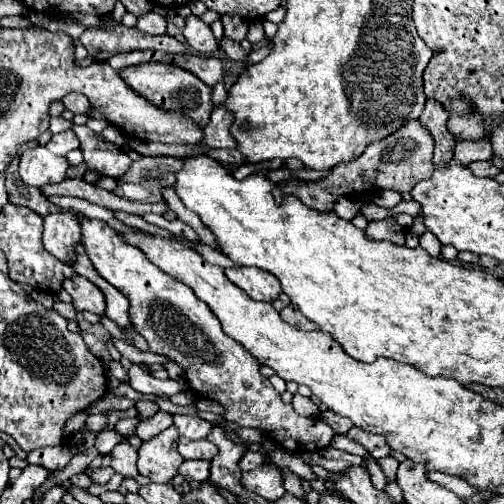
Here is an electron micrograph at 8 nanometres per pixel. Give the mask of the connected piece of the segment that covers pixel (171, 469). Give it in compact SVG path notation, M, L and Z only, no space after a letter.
M170 425L138 449L138 471L152 483L170 483L178 475L182 457L176 451L178 429Z

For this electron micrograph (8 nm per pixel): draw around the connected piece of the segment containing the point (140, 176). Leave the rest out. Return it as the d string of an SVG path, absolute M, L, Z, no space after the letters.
M146 155L138 161L132 161L124 177L116 177L116 193L128 201L140 203L160 203L162 191L176 185L176 173L184 157L170 155Z

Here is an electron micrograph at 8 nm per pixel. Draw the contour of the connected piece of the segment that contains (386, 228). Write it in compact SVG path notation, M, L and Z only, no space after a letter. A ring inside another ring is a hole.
M392 219L369 222L366 227L366 237L372 241L392 241L396 245L404 245L404 235L406 229L402 229L402 226Z

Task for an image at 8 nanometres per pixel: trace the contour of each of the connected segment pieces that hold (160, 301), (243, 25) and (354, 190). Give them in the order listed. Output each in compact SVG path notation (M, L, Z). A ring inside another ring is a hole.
M82 221L82 245L96 271L130 301L132 327L148 341L150 351L164 355L184 369L184 377L194 393L210 397L224 407L224 419L240 427L254 427L268 433L280 447L304 453L320 451L332 443L334 429L320 417L302 417L290 403L280 399L272 383L260 375L260 363L238 341L230 339L214 313L192 289L164 271L156 269L140 249L122 241L104 221Z
M222 15L220 17L222 25L224 25L224 35L230 37L230 39L236 39L236 41L242 41L246 39L246 31L248 31L248 23L240 17L240 15Z
M408 121L404 129L398 129L394 135L376 141L366 147L366 151L356 157L352 163L340 163L336 165L328 177L318 179L314 183L310 181L284 181L278 189L274 189L276 201L282 201L284 195L298 195L298 199L316 209L316 211L332 211L338 197L350 197L356 199L358 195L366 195L370 189L412 189L418 181L424 181L432 175L434 163L432 163L432 151L434 151L434 139L432 135L420 125L420 121Z

